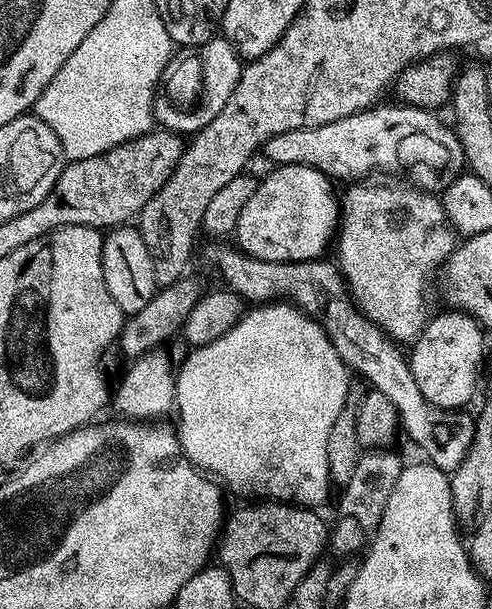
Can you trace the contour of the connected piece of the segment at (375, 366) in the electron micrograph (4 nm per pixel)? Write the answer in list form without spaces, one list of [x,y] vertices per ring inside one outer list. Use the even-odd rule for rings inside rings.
[[[210,242],[206,248],[206,264],[218,271],[225,287],[246,302],[286,301],[297,304],[307,316],[314,317],[328,334],[336,354],[346,363],[353,373],[363,376],[370,383],[373,391],[384,394],[392,406],[396,406],[402,430],[410,435],[410,440],[422,452],[429,463],[434,464],[444,473],[452,473],[464,454],[468,452],[474,437],[475,417],[466,410],[451,410],[434,406],[420,394],[416,378],[412,378],[410,361],[397,349],[381,328],[369,320],[363,312],[358,311],[347,287],[346,280],[337,263],[325,264],[325,259],[289,260],[288,262],[268,262],[250,256],[237,246],[225,248],[225,243]]]

